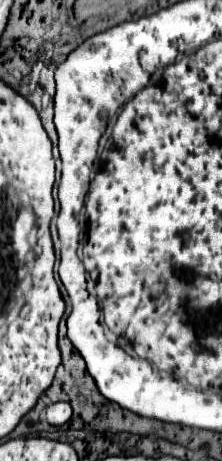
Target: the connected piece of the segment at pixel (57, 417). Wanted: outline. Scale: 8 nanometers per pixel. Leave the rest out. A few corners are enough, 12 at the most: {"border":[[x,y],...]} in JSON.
{"border":[[50,403],[46,421],[64,425],[72,415],[70,403]]}

